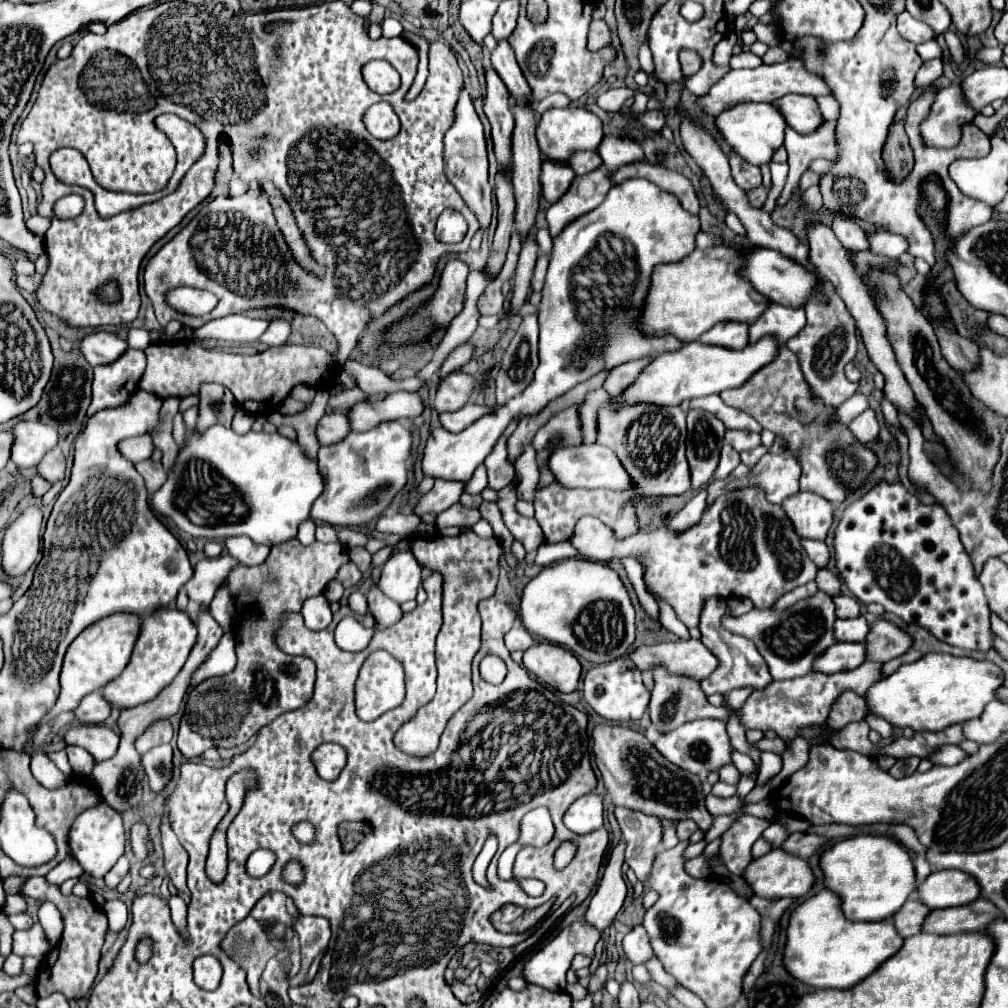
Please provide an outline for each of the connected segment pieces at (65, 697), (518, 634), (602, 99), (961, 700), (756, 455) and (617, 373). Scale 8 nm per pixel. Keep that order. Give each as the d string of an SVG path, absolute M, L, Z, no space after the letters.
M129 612L105 616L99 622L85 628L75 638L75 644L71 644L71 648L65 654L65 662L63 662L63 670L61 670L61 694L57 698L57 704L41 718L39 727L61 712L73 712L79 706L83 696L97 692L107 682L115 680L119 676L119 672L123 672L123 668L129 664L139 630L141 630L141 616L129 614Z
M515 626L515 628L511 628L505 634L505 644L507 644L509 652L513 652L513 650L527 650L533 644L533 638L523 626Z
M626 86L610 89L598 97L596 104L605 111L619 112L625 101L631 97L634 97L635 94L635 90L632 90Z
M929 654L913 664L899 666L897 672L893 672L891 676L883 678L877 684L873 684L867 692L865 702L867 702L867 710L871 714L883 716L889 724L893 724L901 730L909 726L915 732L919 732L919 730L933 732L933 730L943 730L951 724L963 724L969 718L981 716L983 708L991 700L997 700L997 690L1003 686L1003 682L1005 682L1003 670L989 660L973 660L967 656L961 658L961 656L953 656L953 654Z
M761 444L761 446L757 446L757 448L753 448L753 450L749 450L749 452L741 452L741 460L743 460L743 464L755 464L763 454L767 452L767 448Z
M633 360L633 362L625 362L621 366L615 366L613 370L609 370L609 376L605 378L603 388L609 394L621 392L623 388L627 388L627 384L633 384L633 380L637 380L639 372L649 364L651 360Z

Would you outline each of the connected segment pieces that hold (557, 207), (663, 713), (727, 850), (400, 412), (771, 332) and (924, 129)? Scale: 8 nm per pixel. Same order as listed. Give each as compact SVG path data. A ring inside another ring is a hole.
M603 168L577 176L571 188L563 194L563 198L551 204L551 208L547 210L551 236L555 238L567 224L597 208L605 200L609 188L611 188L611 182Z
M657 666L653 670L653 678L655 678L655 688L653 688L651 704L649 704L649 714L651 714L651 724L655 726L655 730L659 734L667 734L683 724L699 720L699 718L729 720L729 710L725 710L723 706L719 706L719 708L711 706L697 680L693 680L689 676L681 676L681 674L671 674L663 666Z
M741 816L720 838L719 857L727 870L735 876L743 876L747 864L753 860L751 846L769 826L767 820L755 816Z
M393 392L379 402L359 402L351 408L349 420L353 432L365 432L381 422L417 418L425 410L417 392Z
M771 304L755 324L749 326L749 342L757 342L763 336L773 336L777 344L785 344L797 332L805 328L805 310L803 308L783 308L781 304Z
M953 84L937 94L929 114L919 124L921 140L929 148L953 148L961 140L961 126L973 118L975 112L959 100L959 86Z

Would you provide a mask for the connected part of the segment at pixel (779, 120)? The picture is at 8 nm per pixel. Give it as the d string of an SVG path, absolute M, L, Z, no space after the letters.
M773 102L737 104L735 108L723 112L717 118L717 126L723 132L723 136L727 138L729 146L733 150L737 150L747 162L757 164L757 166L765 164L765 162L771 162L771 156L775 154L775 150L783 144L785 130L787 130L787 122L785 122L783 114L779 112L779 108Z

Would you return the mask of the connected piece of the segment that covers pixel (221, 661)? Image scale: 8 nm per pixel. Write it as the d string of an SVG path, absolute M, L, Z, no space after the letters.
M227 632L219 646L215 648L215 652L211 652L211 656L207 658L205 664L199 666L199 670L193 676L193 684L197 686L199 682L211 678L211 676L223 676L227 672L231 672L235 668L235 632Z

